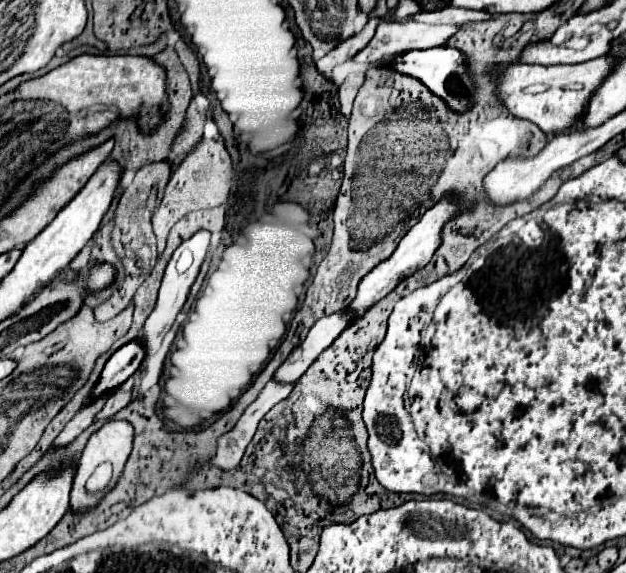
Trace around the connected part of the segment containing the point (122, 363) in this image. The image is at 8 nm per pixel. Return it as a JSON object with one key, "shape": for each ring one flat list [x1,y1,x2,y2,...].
{"shape":[[131,341,121,349,117,349,107,361,89,399,93,401,93,397,101,397,101,393,109,395,113,393,113,389,121,387,139,369,143,357,145,357,145,349,141,347,141,341]]}

